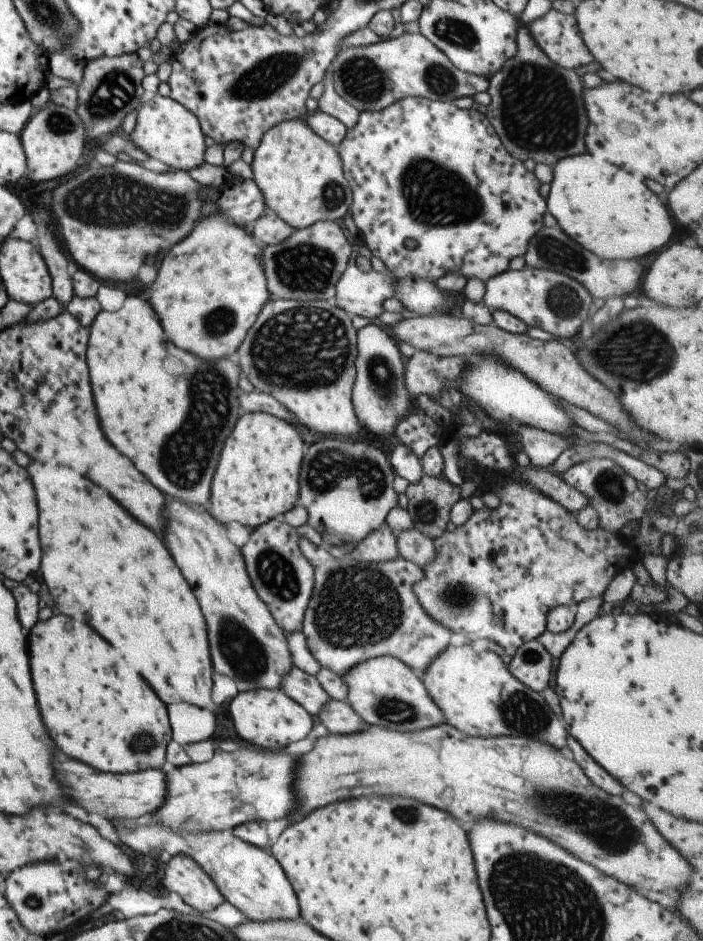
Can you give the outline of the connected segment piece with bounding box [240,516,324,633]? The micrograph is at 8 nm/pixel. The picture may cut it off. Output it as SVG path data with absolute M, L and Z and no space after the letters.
M277 516L256 526L240 548L246 573L257 598L265 603L271 618L285 633L302 630L304 612L314 583L313 567L300 550L303 539L314 545L324 542L323 537L311 525L292 527L281 516Z

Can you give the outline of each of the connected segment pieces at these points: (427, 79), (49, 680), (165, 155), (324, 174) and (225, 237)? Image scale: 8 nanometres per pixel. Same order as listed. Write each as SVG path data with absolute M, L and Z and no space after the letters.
M420 32L403 33L394 39L363 46L344 46L331 61L329 80L335 92L355 110L380 111L407 97L423 97L451 103L455 98L486 91L488 79L460 71Z
M51 616L45 622L36 622L29 630L27 636L27 644L29 644L29 670L31 670L31 678L33 678L33 692L37 698L37 708L41 714L41 722L45 726L45 730L49 730L49 738L53 738L53 744L57 746L57 750L61 750L65 756L75 758L79 762L89 764L95 770L103 770L103 772L137 772L143 766L149 766L149 760L163 760L163 750L166 744L172 739L170 724L167 712L165 712L165 704L153 694L153 690L149 690L149 686L145 686L145 680L141 680L137 676L135 670L129 670L121 656L117 656L117 652L103 640L99 638L93 630L89 630L87 626L81 626L83 630L63 630L63 616Z
M155 94L138 108L135 125L127 138L147 157L156 158L171 169L188 171L204 163L203 137L193 113L172 98Z
M304 118L287 119L268 128L254 150L250 167L253 180L262 192L266 208L270 208L294 230L304 229L317 221L339 221L352 201L352 194L342 171L342 162L336 147L325 142Z
M213 211L208 217L203 217L197 222L193 232L185 240L175 244L165 254L165 258L161 260L161 268L159 268L155 280L149 288L149 304L153 306L153 318L157 318L157 342L164 342L165 340L166 342L173 342L175 346L179 346L179 348L183 348L183 350L187 350L195 356L207 358L207 360L217 360L217 358L231 356L237 350L237 347L242 344L247 329L255 322L262 306L271 298L269 291L266 289L266 278L260 261L262 248L258 244L261 243L254 241L253 236L250 234L250 228L242 229L239 225L234 225L227 217L220 215L217 211Z

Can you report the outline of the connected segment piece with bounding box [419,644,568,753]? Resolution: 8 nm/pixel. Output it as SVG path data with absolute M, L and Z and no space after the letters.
M447 645L421 672L419 679L436 704L444 722L473 736L531 736L556 749L566 750L566 728L545 703L541 692L527 688L503 665L493 651L475 652L471 645Z

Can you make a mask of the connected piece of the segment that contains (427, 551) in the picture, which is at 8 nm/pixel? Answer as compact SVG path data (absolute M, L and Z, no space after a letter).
M415 530L397 533L396 547L399 556L420 567L433 562L436 554L434 539Z

